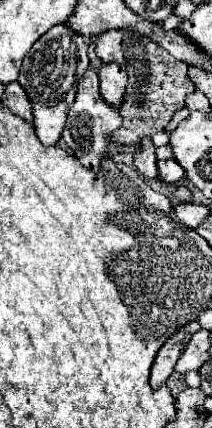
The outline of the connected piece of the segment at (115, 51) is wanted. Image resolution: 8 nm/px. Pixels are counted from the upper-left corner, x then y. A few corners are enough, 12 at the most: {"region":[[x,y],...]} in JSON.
{"region":[[128,29],[98,35],[104,63],[134,89],[110,139],[132,147],[166,131],[196,91],[188,65]]}

